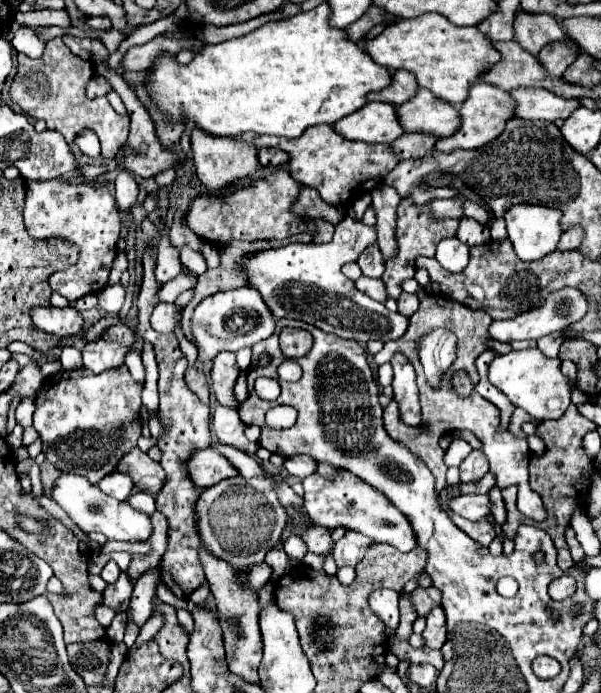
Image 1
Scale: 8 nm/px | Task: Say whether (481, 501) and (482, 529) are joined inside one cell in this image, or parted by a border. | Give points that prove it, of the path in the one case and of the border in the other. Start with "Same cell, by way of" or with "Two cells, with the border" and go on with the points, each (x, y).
Two cells, with the border (450, 513), (458, 514), (459, 516), (462, 516), (463, 518), (472, 521), (487, 519)

